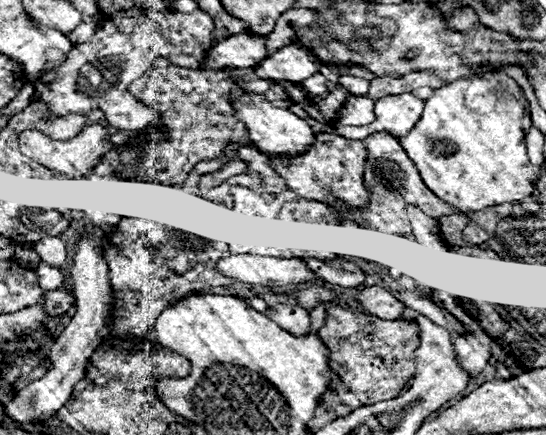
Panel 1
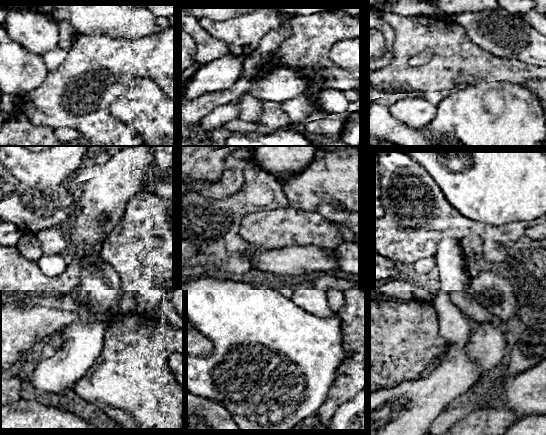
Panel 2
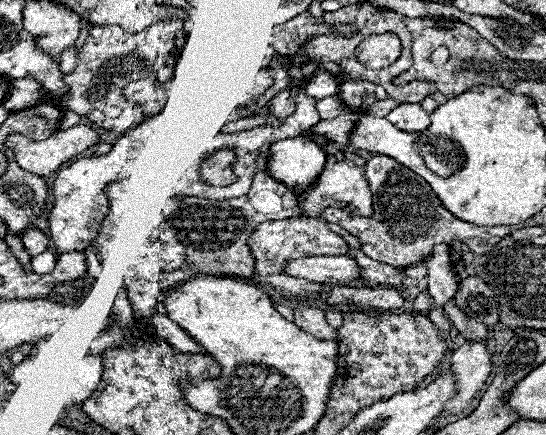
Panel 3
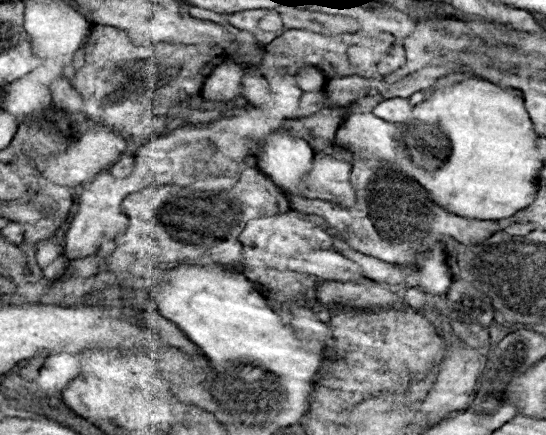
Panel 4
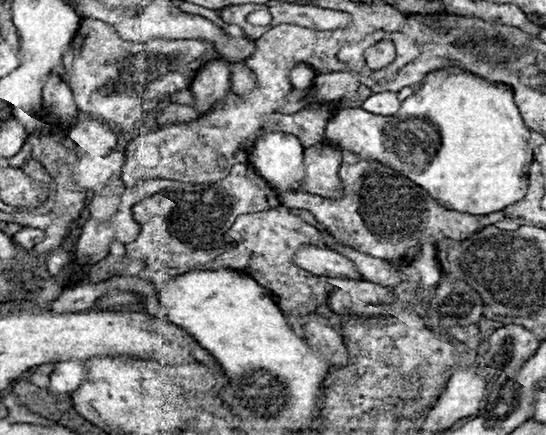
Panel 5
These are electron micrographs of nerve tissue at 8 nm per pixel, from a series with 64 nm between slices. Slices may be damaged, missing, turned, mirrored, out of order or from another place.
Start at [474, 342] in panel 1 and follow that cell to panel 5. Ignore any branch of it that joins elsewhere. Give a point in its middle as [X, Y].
[462, 399]

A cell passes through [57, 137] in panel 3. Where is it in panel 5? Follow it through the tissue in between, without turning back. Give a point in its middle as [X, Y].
[101, 171]

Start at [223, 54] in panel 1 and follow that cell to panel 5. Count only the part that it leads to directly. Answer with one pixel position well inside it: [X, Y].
[211, 85]

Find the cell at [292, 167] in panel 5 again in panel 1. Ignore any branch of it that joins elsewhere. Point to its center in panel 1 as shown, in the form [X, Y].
[278, 132]

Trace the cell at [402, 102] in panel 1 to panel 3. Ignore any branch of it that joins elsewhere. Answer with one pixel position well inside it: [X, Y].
[407, 118]

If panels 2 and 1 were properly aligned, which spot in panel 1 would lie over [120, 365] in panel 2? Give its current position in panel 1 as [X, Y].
[105, 389]

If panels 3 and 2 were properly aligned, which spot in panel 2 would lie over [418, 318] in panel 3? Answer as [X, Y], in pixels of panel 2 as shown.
[425, 310]

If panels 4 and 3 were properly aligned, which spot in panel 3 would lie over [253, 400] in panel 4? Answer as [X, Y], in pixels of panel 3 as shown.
[267, 407]

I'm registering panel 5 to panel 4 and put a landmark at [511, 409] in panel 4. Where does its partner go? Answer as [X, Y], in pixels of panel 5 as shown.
[522, 415]

